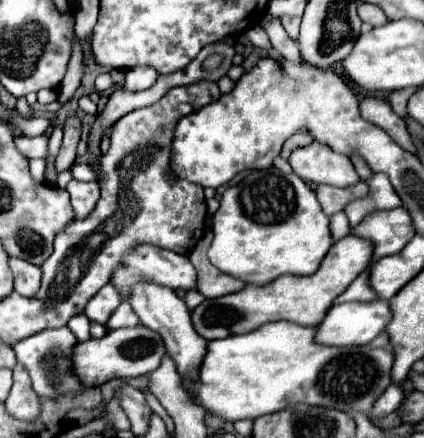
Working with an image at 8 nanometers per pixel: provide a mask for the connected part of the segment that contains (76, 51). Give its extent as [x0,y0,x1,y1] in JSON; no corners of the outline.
[57,38,83,104]

